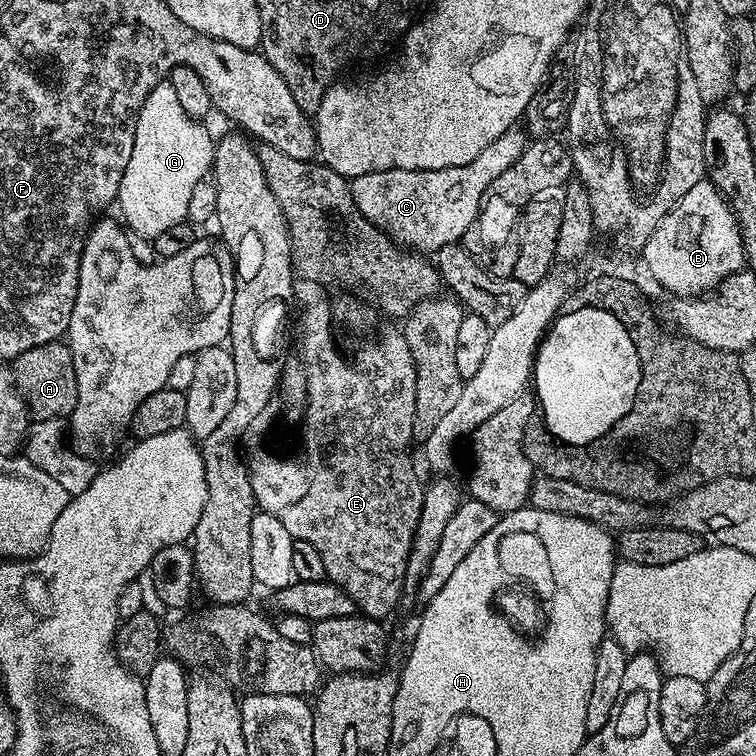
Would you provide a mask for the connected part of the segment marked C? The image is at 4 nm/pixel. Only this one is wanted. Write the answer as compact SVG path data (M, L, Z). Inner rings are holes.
M514 126L466 166L446 170L391 168L351 177L352 197L357 210L391 240L416 254L435 254L442 246L463 241L466 230L480 214L494 178L510 170L529 143L529 133Z

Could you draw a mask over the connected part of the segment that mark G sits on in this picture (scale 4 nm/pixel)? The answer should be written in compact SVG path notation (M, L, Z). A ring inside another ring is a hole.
M171 82L150 90L146 102L136 114L134 134L134 150L146 152L138 146L150 146L150 158L146 158L146 162L150 162L150 184L136 184L136 196L118 197L123 223L135 235L157 238L175 224L188 220L190 194L194 194L194 186L209 175L214 159L214 136L200 124L203 123L189 116L178 102L178 93Z

